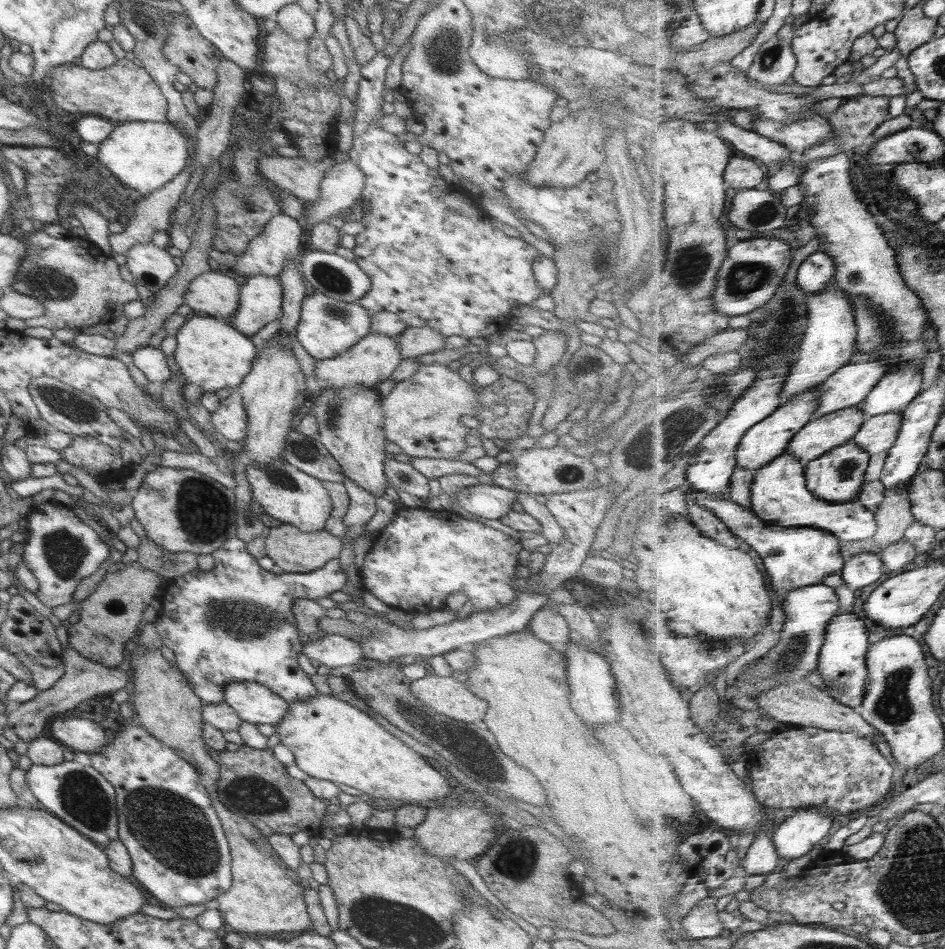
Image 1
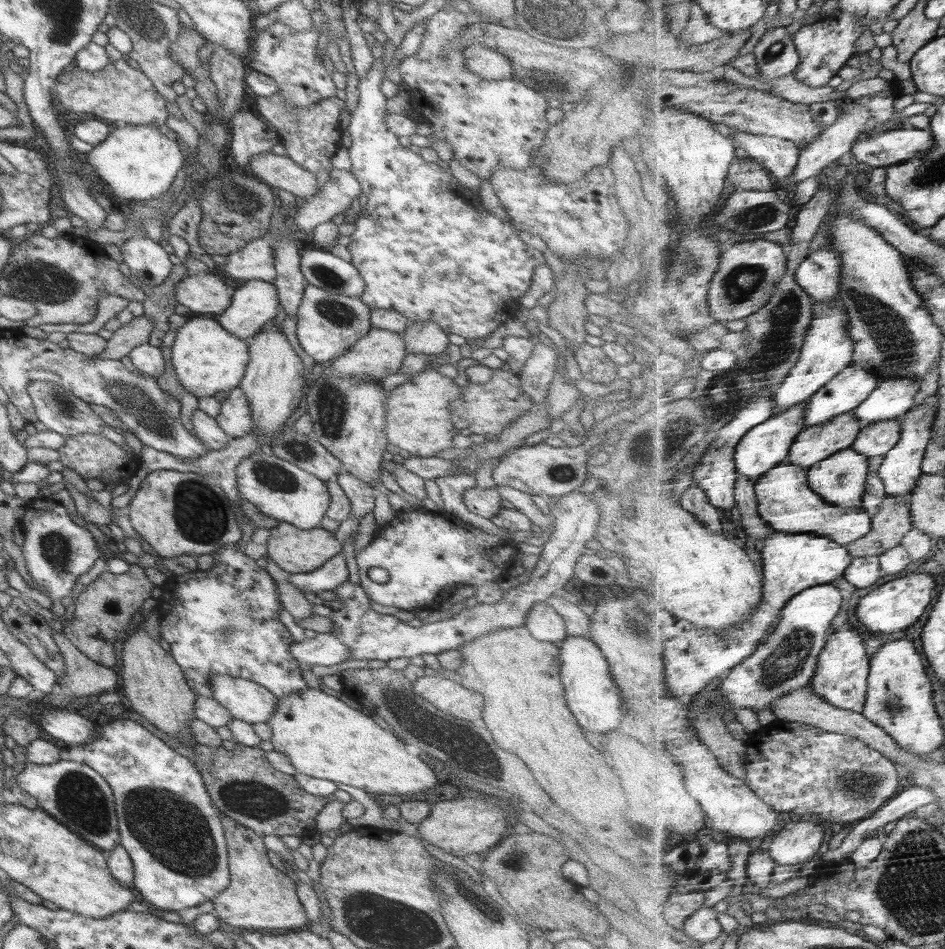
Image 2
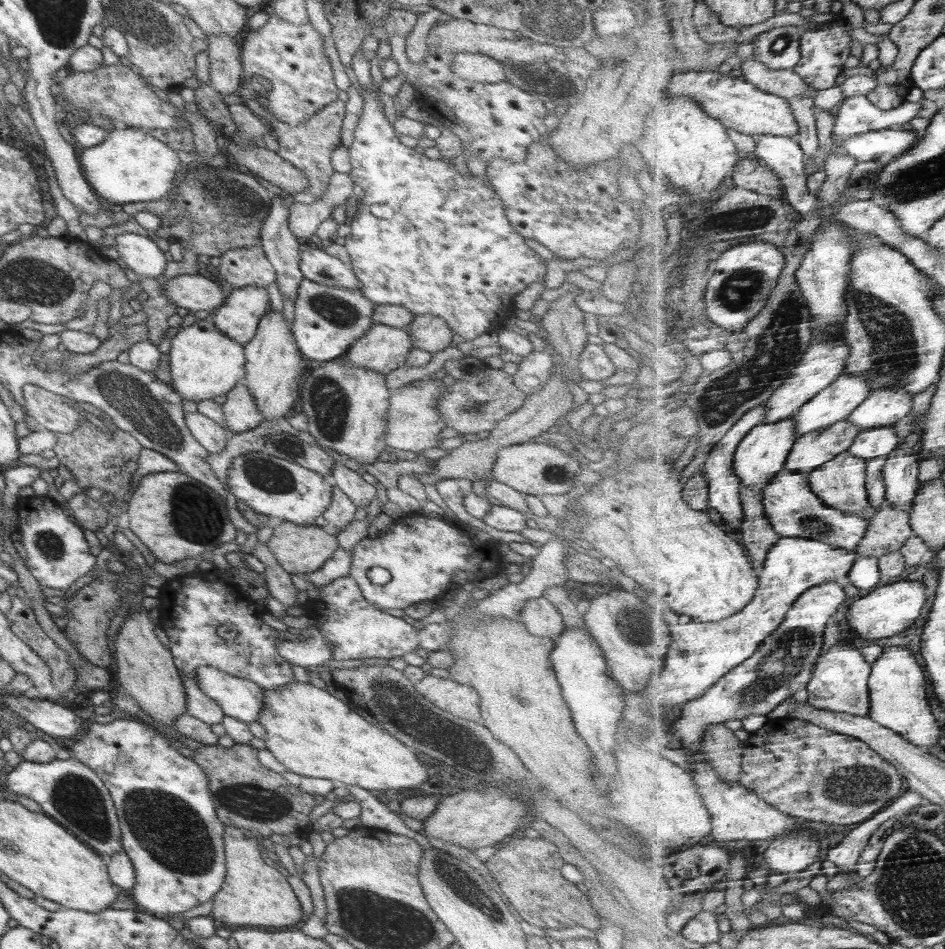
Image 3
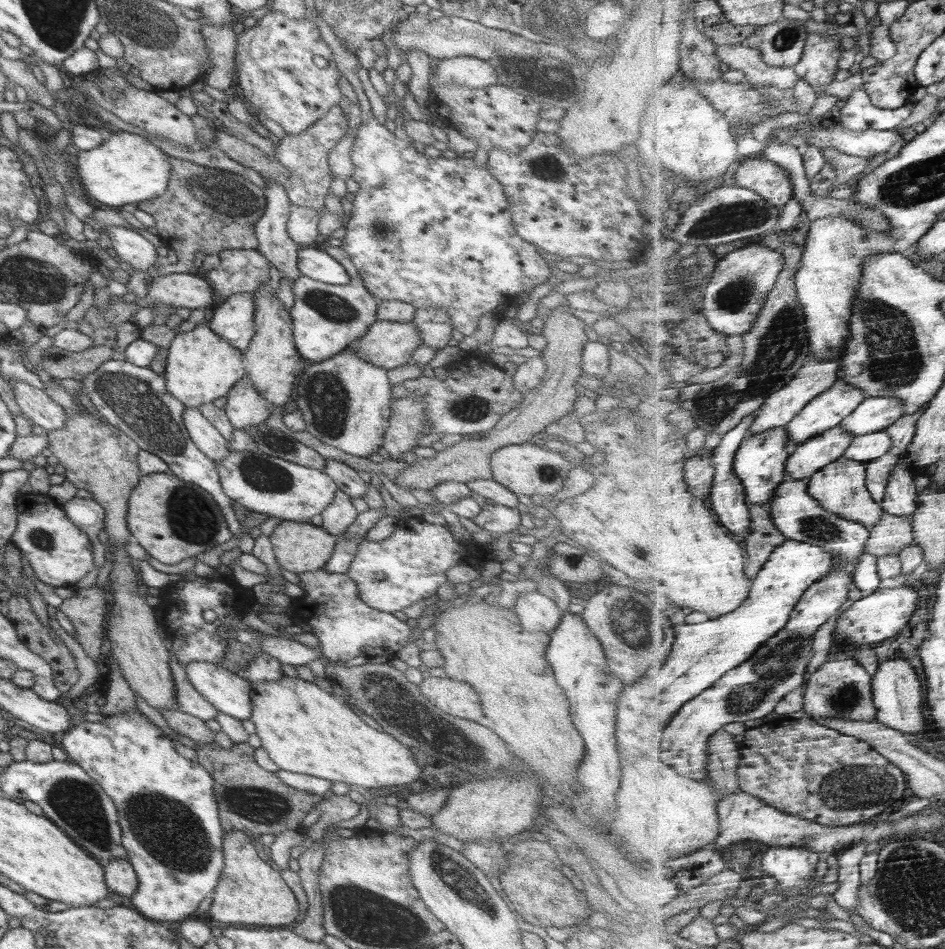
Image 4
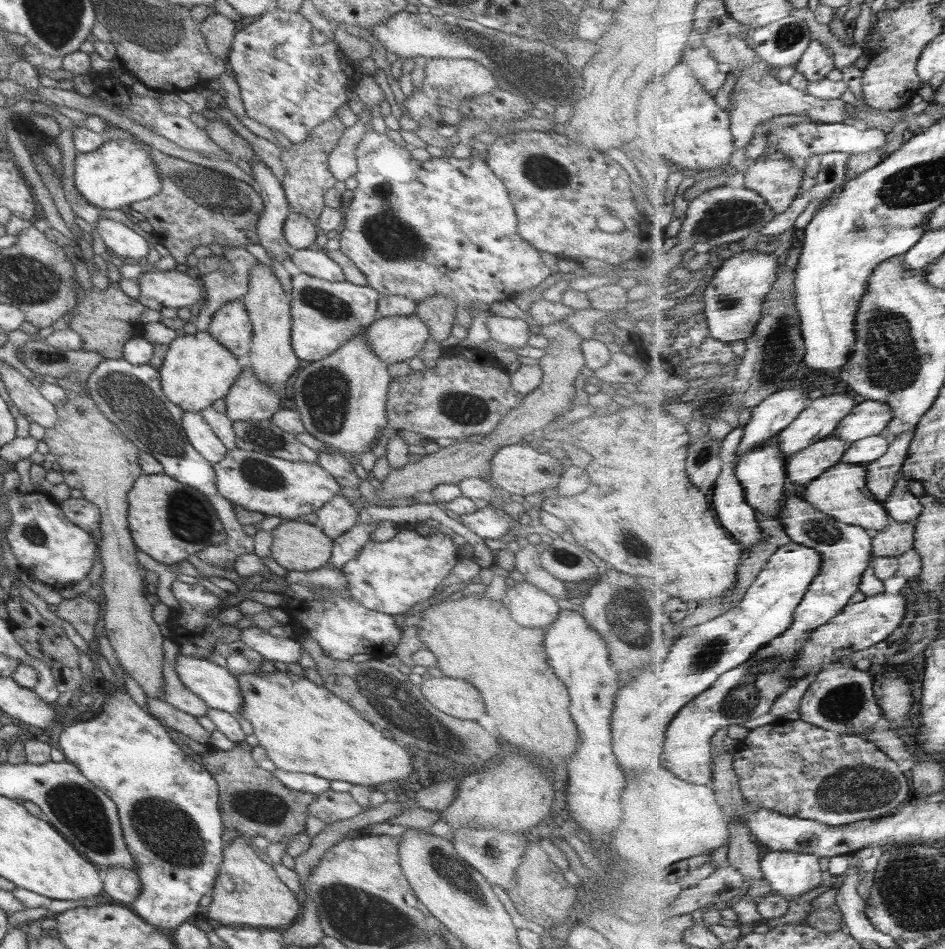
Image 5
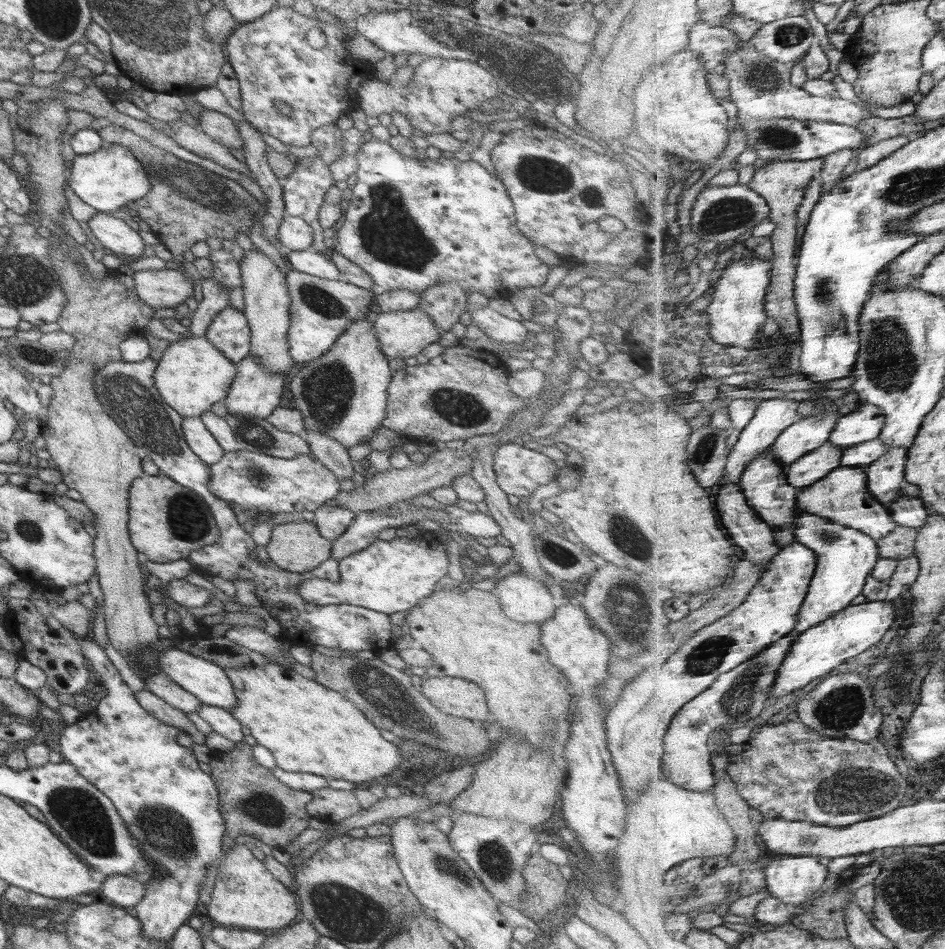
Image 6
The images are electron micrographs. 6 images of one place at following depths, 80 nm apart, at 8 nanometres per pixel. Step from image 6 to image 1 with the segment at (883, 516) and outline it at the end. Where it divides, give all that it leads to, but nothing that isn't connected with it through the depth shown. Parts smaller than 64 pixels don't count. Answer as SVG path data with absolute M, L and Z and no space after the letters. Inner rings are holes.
M854 439L834 448L823 456L809 461L806 465L806 479L808 480L808 489L816 493L823 501L830 503L850 503L855 502L860 495L865 482L865 472L869 466L869 455L860 444Z

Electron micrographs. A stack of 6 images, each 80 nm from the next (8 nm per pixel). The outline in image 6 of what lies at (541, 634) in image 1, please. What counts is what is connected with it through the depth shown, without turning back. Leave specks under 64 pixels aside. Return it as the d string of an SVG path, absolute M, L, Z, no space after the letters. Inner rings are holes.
M519 572L499 579L493 592L501 612L515 623L541 624L543 620L553 616L555 611L555 606L552 604L554 598L546 586Z

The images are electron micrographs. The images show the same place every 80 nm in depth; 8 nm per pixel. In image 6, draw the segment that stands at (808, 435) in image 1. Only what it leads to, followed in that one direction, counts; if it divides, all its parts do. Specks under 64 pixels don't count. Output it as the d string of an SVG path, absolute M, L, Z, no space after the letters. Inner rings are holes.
M829 441L786 469L789 484L799 490L813 486L842 465L844 448Z

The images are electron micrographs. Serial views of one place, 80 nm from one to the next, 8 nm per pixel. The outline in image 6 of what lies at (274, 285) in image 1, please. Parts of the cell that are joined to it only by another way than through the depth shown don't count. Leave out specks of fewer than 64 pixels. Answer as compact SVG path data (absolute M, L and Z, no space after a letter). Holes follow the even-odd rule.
M225 307L213 317L204 337L234 363L248 355L250 330L244 314L233 307Z

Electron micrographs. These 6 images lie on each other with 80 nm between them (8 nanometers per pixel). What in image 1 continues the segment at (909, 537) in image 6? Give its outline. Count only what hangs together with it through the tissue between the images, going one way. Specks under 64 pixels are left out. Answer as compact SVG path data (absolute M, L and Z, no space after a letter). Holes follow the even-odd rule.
M886 488L882 506L876 512L879 530L869 539L841 543L841 552L845 561L853 560L853 556L863 551L879 554L885 548L905 539L908 528L916 522L908 489Z

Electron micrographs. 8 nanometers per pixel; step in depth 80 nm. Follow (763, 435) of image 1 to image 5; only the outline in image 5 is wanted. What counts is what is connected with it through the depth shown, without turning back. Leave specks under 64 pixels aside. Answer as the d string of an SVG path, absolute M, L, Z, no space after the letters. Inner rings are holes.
M775 435L764 445L755 445L744 455L738 458L736 465L736 475L741 484L744 485L746 499L757 511L763 512L767 516L772 516L780 520L780 508L784 507L785 499L788 499L788 467L787 456L781 448L778 435Z

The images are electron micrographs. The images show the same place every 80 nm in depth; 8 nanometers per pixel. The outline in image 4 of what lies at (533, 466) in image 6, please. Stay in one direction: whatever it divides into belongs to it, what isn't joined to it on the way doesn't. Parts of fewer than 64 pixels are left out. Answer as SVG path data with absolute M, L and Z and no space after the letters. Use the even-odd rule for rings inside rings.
M527 442L498 448L490 458L491 476L495 482L502 484L515 494L533 496L539 494L555 494L562 486L570 467L569 463L561 457L561 453L550 451L540 442Z

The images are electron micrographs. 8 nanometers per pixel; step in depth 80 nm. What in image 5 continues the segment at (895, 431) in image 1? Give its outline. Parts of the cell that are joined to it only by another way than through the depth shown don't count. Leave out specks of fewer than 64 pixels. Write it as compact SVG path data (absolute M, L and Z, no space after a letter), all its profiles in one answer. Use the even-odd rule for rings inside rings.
M885 434L869 436L852 442L843 461L858 465L868 465L874 460L879 460L890 447L890 438Z

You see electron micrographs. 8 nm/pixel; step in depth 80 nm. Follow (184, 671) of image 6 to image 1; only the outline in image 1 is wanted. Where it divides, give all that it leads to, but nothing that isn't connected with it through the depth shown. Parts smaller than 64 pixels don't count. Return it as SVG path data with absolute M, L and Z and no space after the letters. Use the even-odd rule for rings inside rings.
M230 682L222 688L221 702L249 724L275 727L287 713L287 702L253 682Z

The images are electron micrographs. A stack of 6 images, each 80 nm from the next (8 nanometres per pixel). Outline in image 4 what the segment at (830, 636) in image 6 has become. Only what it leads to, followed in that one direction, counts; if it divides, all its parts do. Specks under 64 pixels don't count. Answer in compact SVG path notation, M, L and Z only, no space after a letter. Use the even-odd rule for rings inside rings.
M885 584L875 594L864 595L843 612L835 622L832 637L859 649L873 642L883 642L885 638L893 638L909 624L917 610L917 602L919 592L915 588L904 585L896 588Z

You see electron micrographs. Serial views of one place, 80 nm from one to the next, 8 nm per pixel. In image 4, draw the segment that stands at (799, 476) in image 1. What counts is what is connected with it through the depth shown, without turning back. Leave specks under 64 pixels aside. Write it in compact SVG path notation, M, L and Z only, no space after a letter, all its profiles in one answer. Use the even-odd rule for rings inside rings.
M788 476L773 493L768 505L775 526L787 539L807 541L809 544L823 545L833 553L835 569L829 577L817 580L810 587L786 628L769 638L755 655L739 667L724 674L708 691L703 692L670 719L669 726L662 732L663 752L675 752L677 758L663 758L668 765L686 777L707 782L708 748L712 736L729 722L747 722L755 718L765 718L775 710L775 706L794 690L806 686L805 674L809 658L813 654L813 634L831 616L837 616L839 608L849 600L849 586L855 586L855 570L859 558L865 553L870 530L859 521L852 521L826 509L810 492L808 481Z

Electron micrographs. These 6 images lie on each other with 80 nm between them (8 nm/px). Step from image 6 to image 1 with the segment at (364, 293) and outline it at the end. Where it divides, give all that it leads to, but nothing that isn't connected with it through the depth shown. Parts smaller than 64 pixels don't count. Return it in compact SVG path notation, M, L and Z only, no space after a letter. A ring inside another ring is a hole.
M319 292L307 295L300 306L300 317L294 332L301 348L315 361L333 358L351 348L369 333L370 313L358 302L333 300Z

